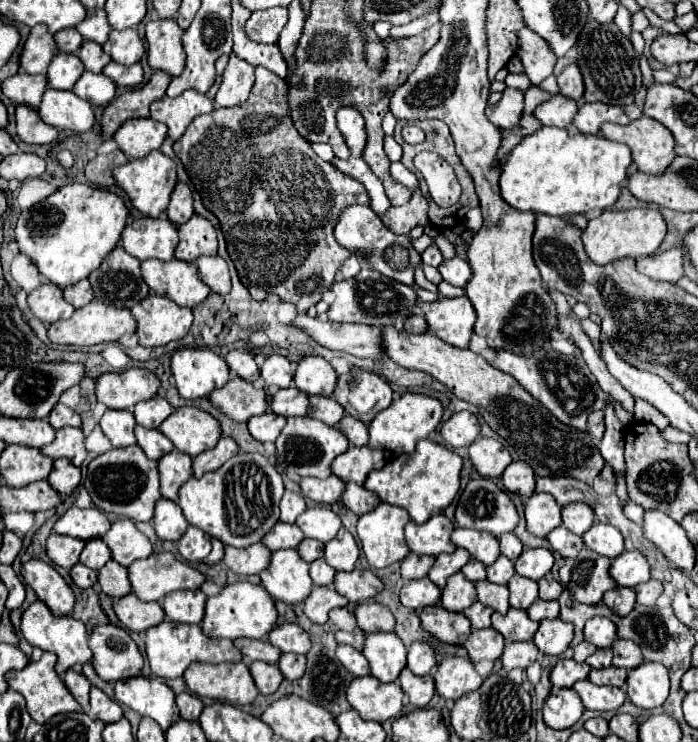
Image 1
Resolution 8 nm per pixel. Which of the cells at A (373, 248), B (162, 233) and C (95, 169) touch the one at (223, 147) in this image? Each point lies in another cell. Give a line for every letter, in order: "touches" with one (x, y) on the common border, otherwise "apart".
A: touches (338, 221)
B: apart
C: apart

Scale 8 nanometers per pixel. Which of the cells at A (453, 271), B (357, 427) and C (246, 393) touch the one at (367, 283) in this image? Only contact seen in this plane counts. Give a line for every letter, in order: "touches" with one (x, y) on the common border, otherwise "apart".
A: apart
B: apart
C: apart

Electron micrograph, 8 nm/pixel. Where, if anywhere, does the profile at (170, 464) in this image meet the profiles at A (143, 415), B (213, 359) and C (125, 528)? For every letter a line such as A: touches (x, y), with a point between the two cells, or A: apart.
A: apart
B: apart
C: apart

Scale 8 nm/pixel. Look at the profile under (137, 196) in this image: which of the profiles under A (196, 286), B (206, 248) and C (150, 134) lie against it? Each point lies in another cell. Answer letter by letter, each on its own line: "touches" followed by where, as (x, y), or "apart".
A: apart
B: apart
C: touches (146, 155)

